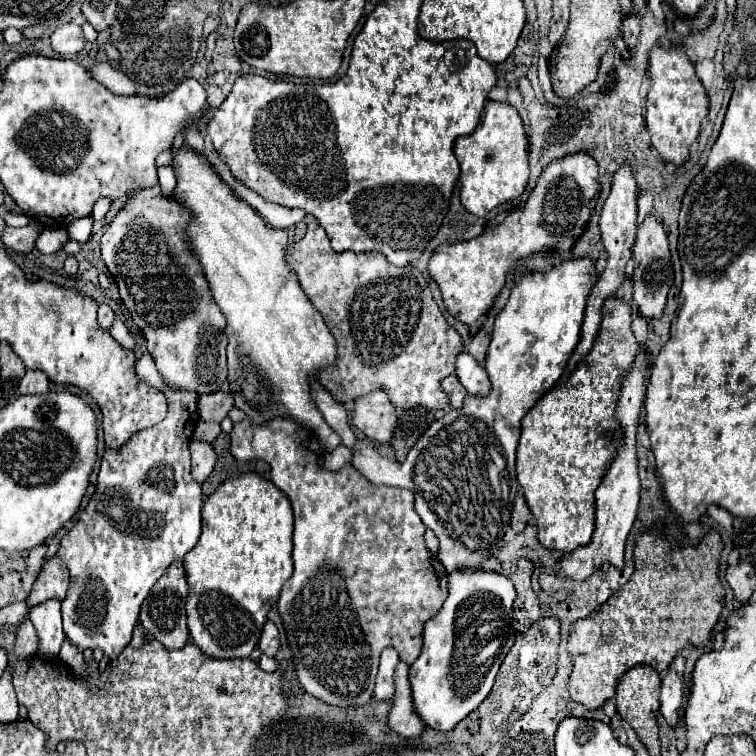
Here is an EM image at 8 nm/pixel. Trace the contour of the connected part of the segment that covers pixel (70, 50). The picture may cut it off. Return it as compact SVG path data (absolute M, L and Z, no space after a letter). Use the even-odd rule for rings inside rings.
M63 24L53 32L51 46L59 56L73 56L73 54L81 52L85 46L83 30L75 24Z

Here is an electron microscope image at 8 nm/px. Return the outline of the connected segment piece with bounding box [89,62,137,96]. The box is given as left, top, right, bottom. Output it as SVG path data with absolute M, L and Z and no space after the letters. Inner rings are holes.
M99 62L97 66L93 66L89 70L103 86L107 86L113 94L123 94L123 96L135 96L137 94L137 86L133 84L133 80L129 80L121 70L111 68L107 62Z

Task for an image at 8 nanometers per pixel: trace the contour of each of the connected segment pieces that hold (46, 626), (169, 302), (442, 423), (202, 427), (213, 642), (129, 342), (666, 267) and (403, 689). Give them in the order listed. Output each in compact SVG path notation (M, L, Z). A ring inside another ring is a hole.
M51 598L51 600L41 602L39 606L33 606L29 610L29 620L33 622L41 640L39 654L47 658L57 656L65 640L65 634L61 630L61 602Z
M159 184L151 188L137 188L111 220L107 232L101 236L101 258L115 278L121 300L131 312L133 322L147 338L147 350L153 356L165 382L175 388L195 390L201 396L219 390L223 380L227 380L227 320L215 304L203 268L187 242L187 222L191 222L191 212L175 198L163 196Z
M573 258L549 268L547 272L525 270L517 274L509 302L495 320L493 340L485 360L485 370L493 384L491 392L483 398L467 396L463 408L451 410L441 420L435 420L409 450L405 462L395 462L379 456L369 440L357 438L351 464L377 486L401 486L415 494L415 512L421 516L423 524L431 528L439 538L441 546L437 558L447 572L475 570L481 566L483 558L489 558L501 548L501 536L509 528L513 498L517 494L515 448L521 436L521 418L547 390L557 384L557 380L565 372L567 360L579 342L587 294L595 286L597 278L599 274L591 258Z
M199 422L195 428L195 436L203 438L203 442L213 442L219 432L221 432L221 426L217 422Z
M241 474L226 481L205 500L203 510L203 532L195 548L185 558L185 572L189 584L187 600L187 626L193 644L205 654L215 658L249 656L259 642L267 612L279 600L283 584L293 574L293 510L287 496L259 474Z
M115 320L115 326L111 328L111 336L127 350L133 350L135 348L135 338L133 334L129 332L129 328L121 322L121 320Z
M647 214L643 224L637 228L637 240L633 246L633 260L635 260L635 272L633 272L633 284L635 294L633 300L639 306L639 314L643 318L661 318L667 292L673 284L673 266L671 266L671 252L669 252L669 240L663 224L657 222L655 216Z
M401 662L395 670L395 698L389 712L389 726L405 738L417 738L423 732L423 722L413 706L409 666L405 662Z

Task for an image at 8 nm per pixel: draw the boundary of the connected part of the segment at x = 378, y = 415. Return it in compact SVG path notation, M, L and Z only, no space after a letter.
M375 390L367 396L355 398L351 422L367 438L383 444L383 442L391 442L397 416L387 394L381 390Z

